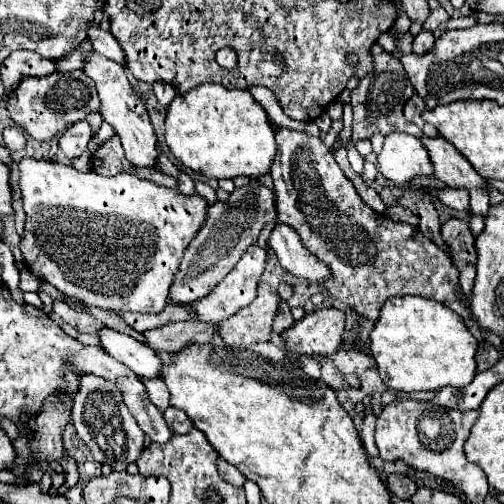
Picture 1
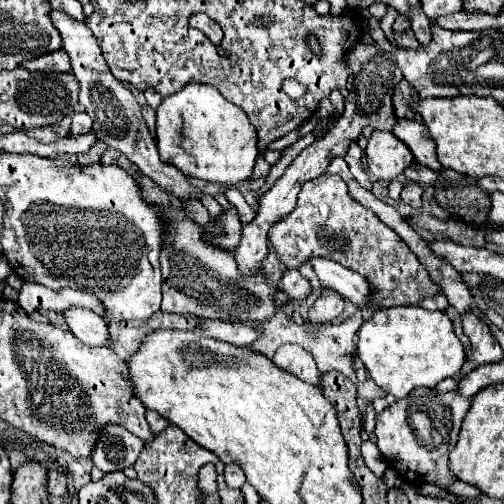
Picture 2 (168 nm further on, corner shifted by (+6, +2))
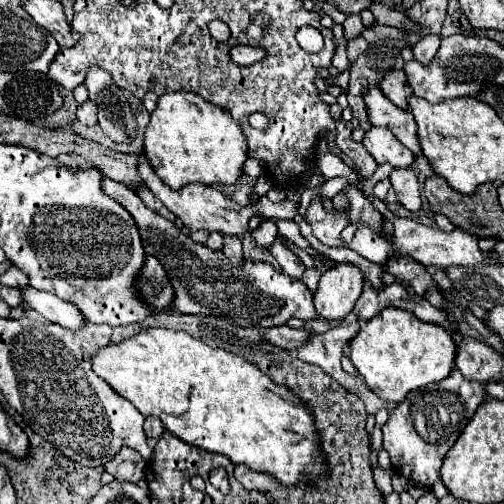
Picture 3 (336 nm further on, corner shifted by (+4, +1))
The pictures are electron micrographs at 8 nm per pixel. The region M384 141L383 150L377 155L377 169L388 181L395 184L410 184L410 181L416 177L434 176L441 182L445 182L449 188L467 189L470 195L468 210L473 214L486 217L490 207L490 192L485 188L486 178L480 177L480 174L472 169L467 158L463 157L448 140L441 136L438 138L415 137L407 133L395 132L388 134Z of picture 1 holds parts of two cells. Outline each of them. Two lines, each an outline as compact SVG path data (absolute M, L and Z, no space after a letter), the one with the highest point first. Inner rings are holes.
M395 132L384 141L377 155L377 169L388 181L410 184L416 177L434 176L435 169L421 137Z
M422 136L421 141L427 148L435 169L434 177L445 182L449 188L467 189L470 195L468 210L473 214L486 217L490 207L490 192L485 188L486 178L480 177L480 174L472 169L467 158L463 157L445 138Z

